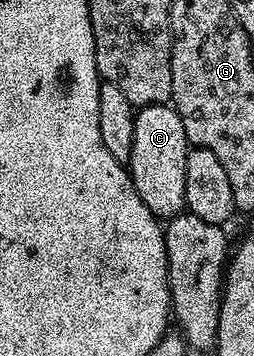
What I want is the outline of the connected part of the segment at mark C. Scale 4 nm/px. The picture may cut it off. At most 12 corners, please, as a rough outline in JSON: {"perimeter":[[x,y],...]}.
{"perimeter":[[134,115],[130,178],[159,220],[187,209],[184,124]]}

